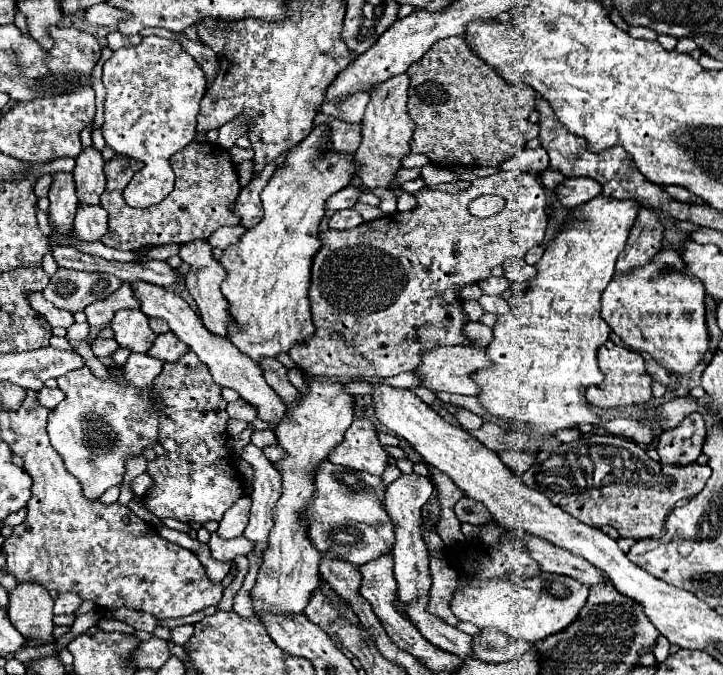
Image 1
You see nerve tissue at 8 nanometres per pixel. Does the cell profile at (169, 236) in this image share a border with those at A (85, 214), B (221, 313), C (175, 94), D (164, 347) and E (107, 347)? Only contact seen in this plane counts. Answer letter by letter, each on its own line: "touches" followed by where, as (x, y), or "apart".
A: touches (107, 219)
B: touches (194, 240)
C: touches (142, 168)
D: apart
E: apart

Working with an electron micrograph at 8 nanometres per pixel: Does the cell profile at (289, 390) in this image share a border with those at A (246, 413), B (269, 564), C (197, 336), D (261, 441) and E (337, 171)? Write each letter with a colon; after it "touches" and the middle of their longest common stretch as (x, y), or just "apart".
A: apart
B: touches (295, 401)
C: touches (271, 385)
D: apart
E: touches (267, 357)

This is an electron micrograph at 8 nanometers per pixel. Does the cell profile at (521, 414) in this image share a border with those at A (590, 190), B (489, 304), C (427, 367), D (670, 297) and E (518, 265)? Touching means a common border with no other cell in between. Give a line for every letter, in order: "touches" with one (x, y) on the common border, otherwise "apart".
A: touches (588, 200)
B: touches (507, 311)
C: touches (480, 370)
D: touches (601, 303)
E: touches (530, 278)

